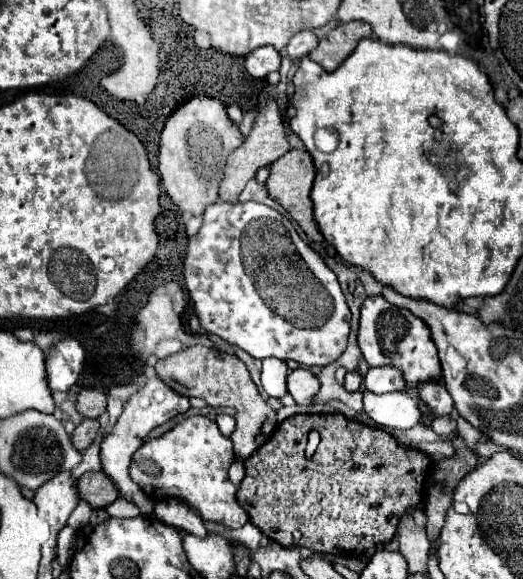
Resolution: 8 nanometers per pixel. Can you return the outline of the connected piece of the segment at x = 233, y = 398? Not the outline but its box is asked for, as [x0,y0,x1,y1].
[155,345,277,459]

